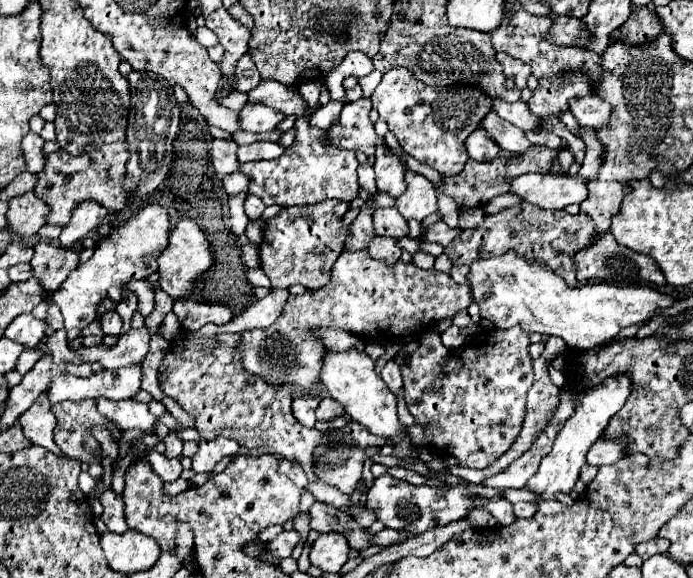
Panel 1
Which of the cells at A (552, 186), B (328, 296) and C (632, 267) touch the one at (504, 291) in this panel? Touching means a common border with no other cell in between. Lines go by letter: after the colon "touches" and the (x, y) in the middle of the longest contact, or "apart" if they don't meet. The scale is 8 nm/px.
A: apart
B: touches (470, 292)
C: touches (616, 284)

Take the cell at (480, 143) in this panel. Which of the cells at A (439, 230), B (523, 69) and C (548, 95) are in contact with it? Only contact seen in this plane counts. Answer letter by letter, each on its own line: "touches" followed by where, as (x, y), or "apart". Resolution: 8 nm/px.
A: apart
B: apart
C: apart

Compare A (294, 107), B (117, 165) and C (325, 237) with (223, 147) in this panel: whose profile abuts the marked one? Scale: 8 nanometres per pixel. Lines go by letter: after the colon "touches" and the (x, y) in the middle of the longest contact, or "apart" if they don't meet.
A: apart
B: apart
C: apart

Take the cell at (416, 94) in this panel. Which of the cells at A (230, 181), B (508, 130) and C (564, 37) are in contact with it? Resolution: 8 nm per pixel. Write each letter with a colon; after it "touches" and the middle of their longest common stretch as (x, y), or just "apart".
A: apart
B: touches (483, 117)
C: apart

